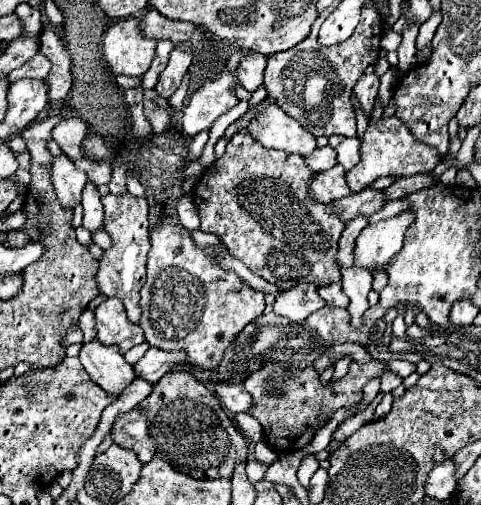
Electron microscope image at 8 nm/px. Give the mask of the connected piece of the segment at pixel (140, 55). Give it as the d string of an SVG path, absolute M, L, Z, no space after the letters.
M123 18L107 30L103 54L113 74L143 76L151 66L155 46L155 40L143 36L139 18Z

